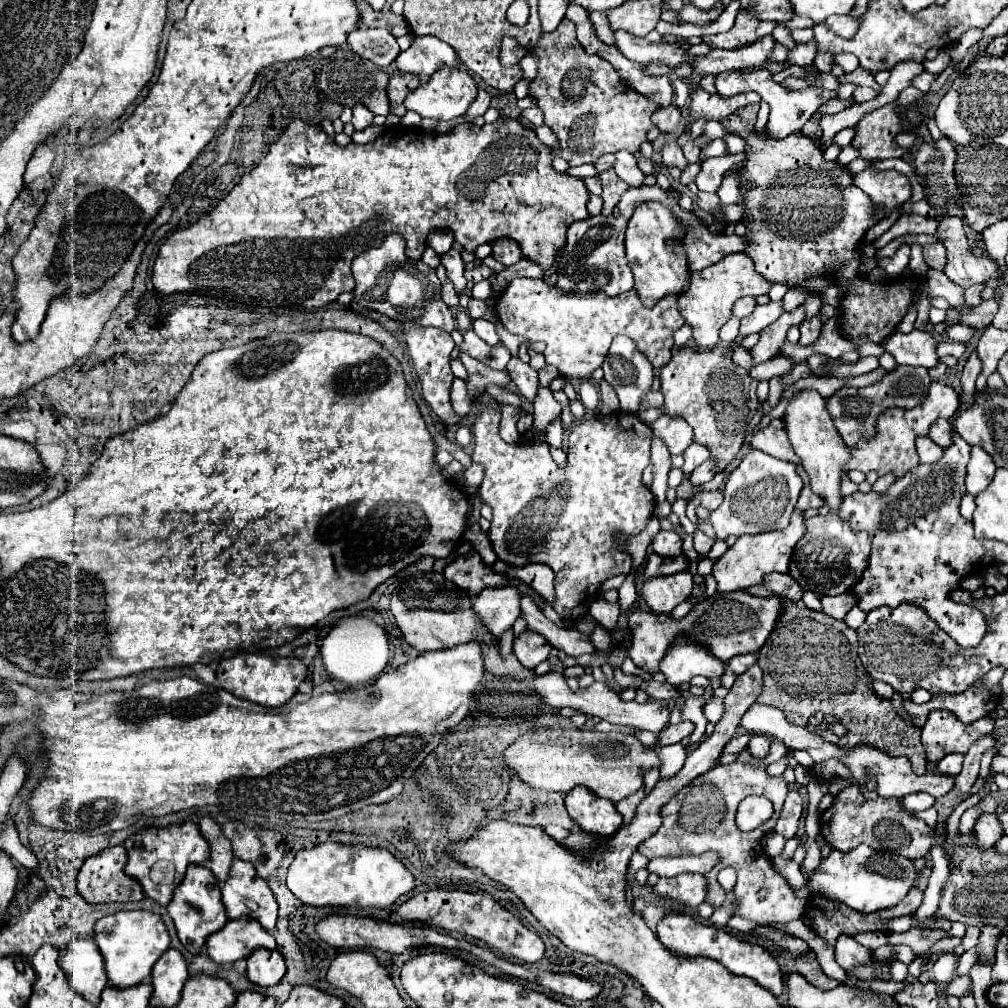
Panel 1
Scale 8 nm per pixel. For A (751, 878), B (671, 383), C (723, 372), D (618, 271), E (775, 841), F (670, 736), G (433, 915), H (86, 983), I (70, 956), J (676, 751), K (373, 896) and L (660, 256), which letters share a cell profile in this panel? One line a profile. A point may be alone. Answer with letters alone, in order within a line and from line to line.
A
B C
D
E
F
G
H I
J
K
L

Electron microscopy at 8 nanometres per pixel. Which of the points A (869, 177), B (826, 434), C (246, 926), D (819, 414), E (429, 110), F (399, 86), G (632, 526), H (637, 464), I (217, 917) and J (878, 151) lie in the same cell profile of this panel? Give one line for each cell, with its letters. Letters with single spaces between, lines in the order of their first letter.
A
B D
C
E
F
G H
I
J

